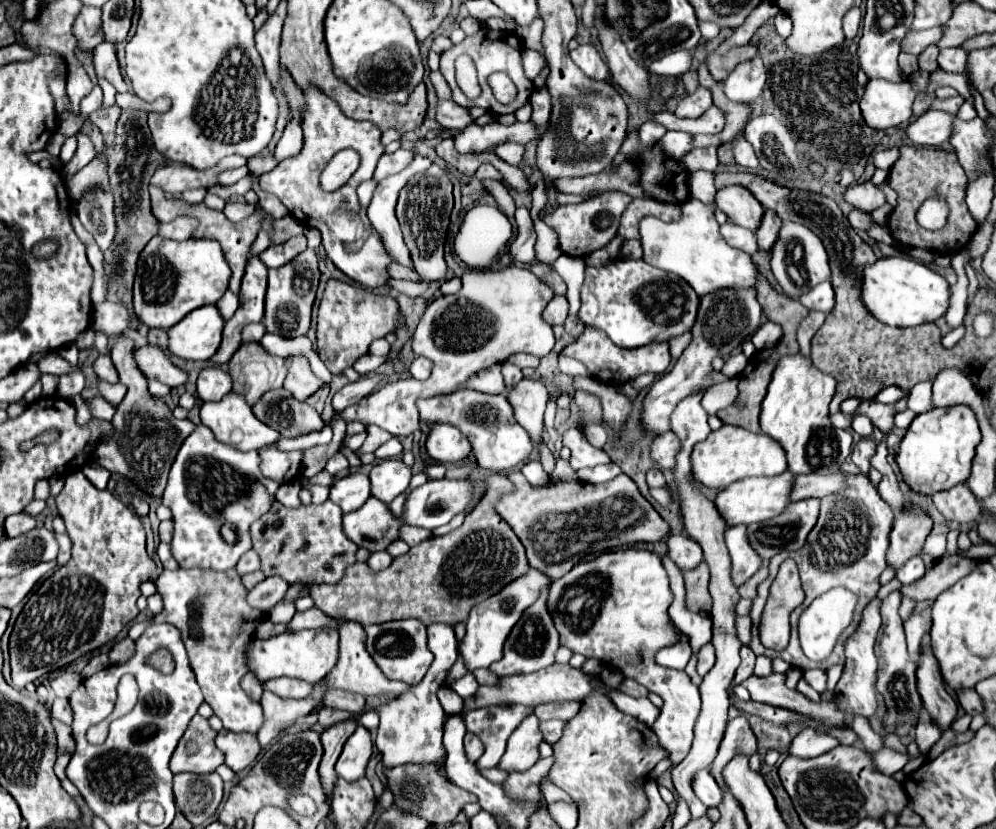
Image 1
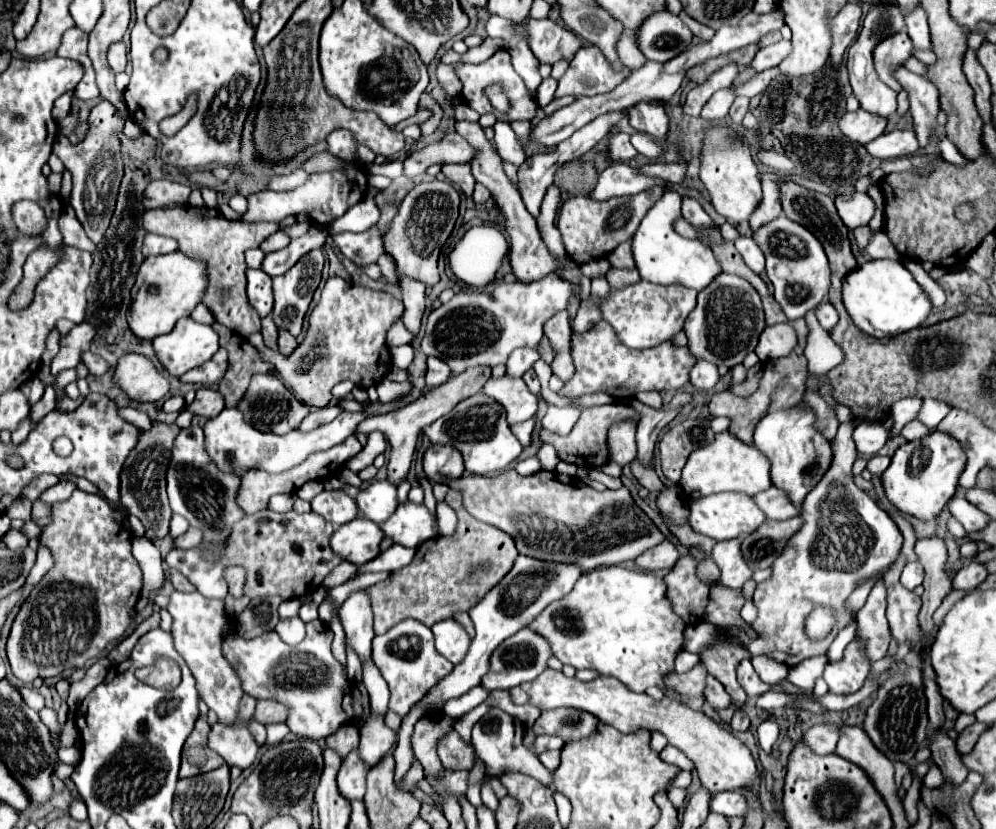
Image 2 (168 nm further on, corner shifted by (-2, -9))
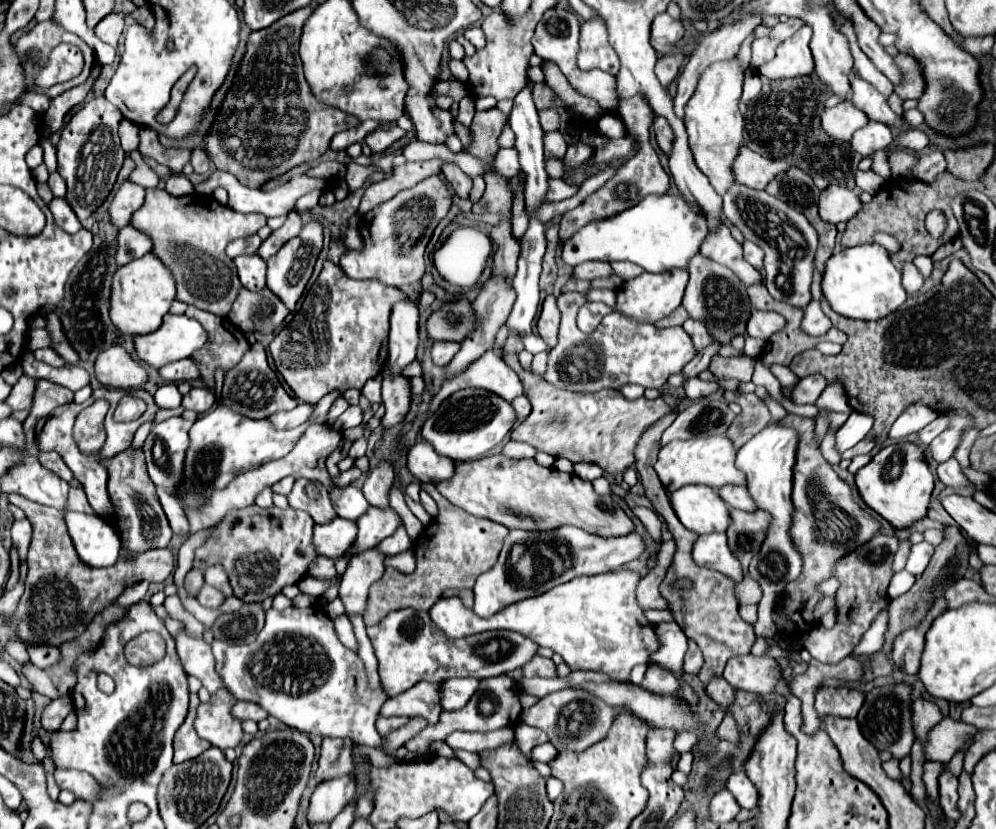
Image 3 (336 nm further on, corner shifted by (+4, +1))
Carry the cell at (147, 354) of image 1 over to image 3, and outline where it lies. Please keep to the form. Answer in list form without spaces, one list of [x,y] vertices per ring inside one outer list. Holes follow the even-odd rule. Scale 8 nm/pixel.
[[[111,346],[97,356],[95,376],[105,388],[121,390],[135,390],[147,382],[147,372],[143,366],[131,360],[131,356],[121,346]]]

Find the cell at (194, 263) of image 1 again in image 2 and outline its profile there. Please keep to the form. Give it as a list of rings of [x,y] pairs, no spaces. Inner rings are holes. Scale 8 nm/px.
[[[181,252],[145,258],[131,294],[133,302],[129,308],[129,328],[137,338],[145,340],[169,334],[179,318],[189,316],[195,310],[195,306],[201,304],[207,286],[209,286],[209,274],[203,260],[189,258]]]

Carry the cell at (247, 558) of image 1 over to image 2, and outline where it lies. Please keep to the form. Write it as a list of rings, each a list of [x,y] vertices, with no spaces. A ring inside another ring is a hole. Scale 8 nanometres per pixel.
[[[229,566],[227,570],[225,570],[225,578],[227,578],[227,582],[229,582],[229,594],[231,596],[235,596],[235,598],[239,598],[239,596],[243,596],[243,586],[245,586],[245,568],[241,568],[241,566]]]

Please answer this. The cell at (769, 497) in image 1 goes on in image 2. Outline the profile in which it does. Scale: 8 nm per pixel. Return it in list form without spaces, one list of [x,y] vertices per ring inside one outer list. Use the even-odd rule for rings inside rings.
[[[721,492],[713,496],[703,496],[699,500],[693,500],[689,506],[689,524],[693,526],[695,532],[705,534],[713,540],[731,540],[731,538],[743,538],[751,532],[755,532],[767,516],[761,512],[761,508],[755,504],[753,496],[741,494],[741,492]]]

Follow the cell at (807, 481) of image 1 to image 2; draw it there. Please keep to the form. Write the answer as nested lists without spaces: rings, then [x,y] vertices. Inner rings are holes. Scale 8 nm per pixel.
[[[775,486],[761,494],[755,494],[753,498],[757,498],[757,506],[761,506],[761,510],[767,514],[769,520],[787,520],[801,514],[801,508],[797,508],[791,502],[789,494]]]

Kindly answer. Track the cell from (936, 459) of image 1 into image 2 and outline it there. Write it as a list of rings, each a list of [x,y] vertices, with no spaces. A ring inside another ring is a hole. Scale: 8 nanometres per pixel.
[[[933,430],[929,436],[907,442],[897,448],[895,456],[891,458],[891,466],[881,476],[885,496],[897,510],[911,514],[919,520],[931,520],[953,498],[965,464],[967,456],[961,442],[947,432]]]

